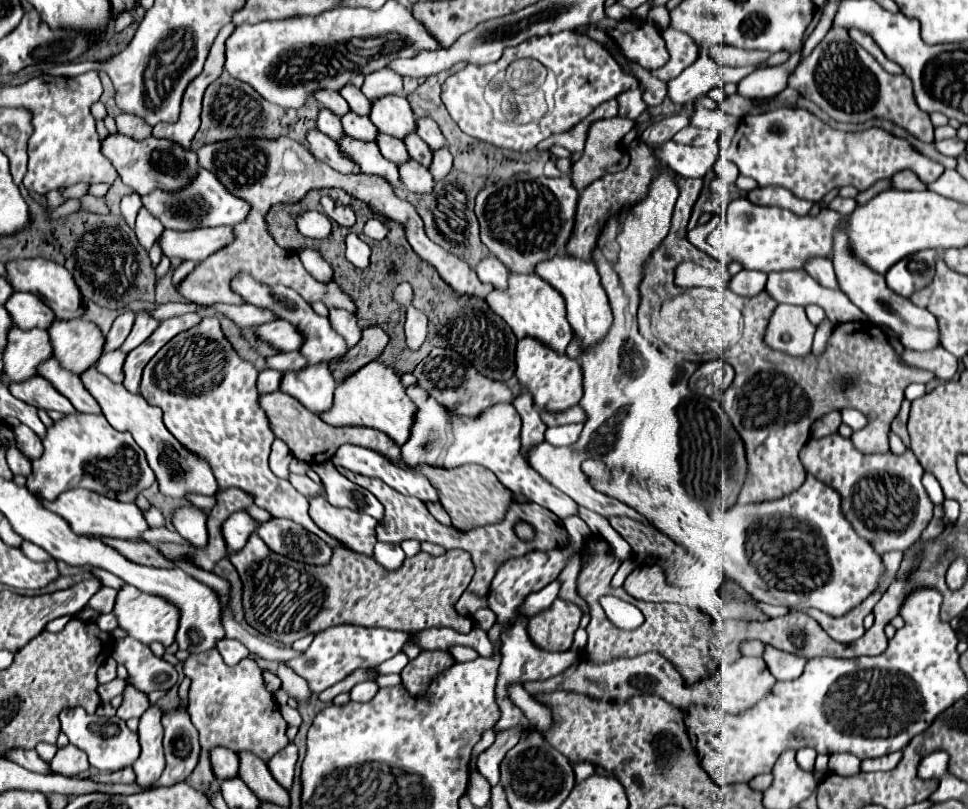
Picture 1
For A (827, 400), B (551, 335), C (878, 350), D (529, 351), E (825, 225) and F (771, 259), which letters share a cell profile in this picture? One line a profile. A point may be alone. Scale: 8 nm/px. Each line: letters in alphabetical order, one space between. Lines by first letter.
A C
B
D
E F

